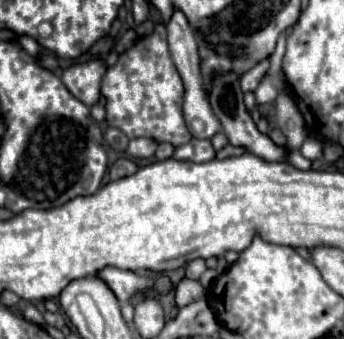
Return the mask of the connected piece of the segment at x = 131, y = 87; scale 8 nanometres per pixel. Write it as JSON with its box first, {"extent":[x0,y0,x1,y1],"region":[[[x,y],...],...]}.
{"extent":[101,23,191,147],"region":[[[159,23],[155,27],[155,31],[143,39],[139,39],[131,49],[127,49],[125,53],[119,55],[119,61],[107,69],[107,73],[103,75],[101,81],[101,95],[107,99],[107,123],[111,127],[121,129],[127,137],[149,137],[157,143],[173,143],[175,147],[187,143],[191,139],[185,119],[183,119],[183,81],[175,69],[175,63],[169,55],[169,47],[167,47],[167,33],[165,33],[165,25]]]}

